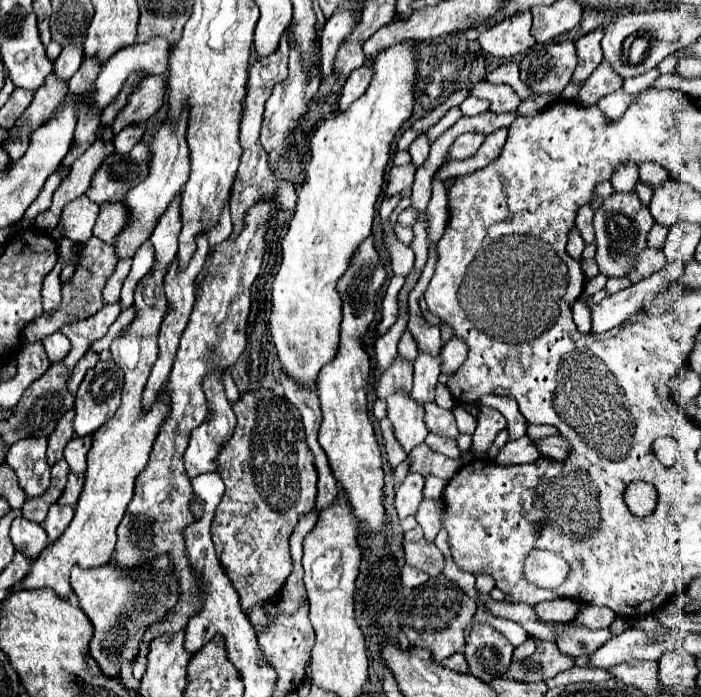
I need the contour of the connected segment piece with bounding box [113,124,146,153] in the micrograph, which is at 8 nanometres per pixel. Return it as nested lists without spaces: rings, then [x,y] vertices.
[[[137,124],[131,125],[129,129],[123,129],[115,139],[113,143],[117,145],[117,153],[129,153],[133,149],[133,145],[138,143],[145,134],[146,129]]]

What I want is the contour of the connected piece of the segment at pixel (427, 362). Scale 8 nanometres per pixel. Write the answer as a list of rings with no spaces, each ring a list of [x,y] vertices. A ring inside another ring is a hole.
[[[423,351],[417,353],[415,359],[415,373],[413,373],[413,389],[411,395],[417,403],[433,401],[435,399],[435,385],[441,373],[441,353],[427,355]]]

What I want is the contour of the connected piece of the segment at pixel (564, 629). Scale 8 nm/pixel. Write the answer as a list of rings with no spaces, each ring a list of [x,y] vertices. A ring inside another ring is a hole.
[[[577,619],[567,623],[549,623],[557,631],[557,645],[565,655],[579,657],[579,655],[591,655],[597,651],[605,641],[611,639],[609,629],[587,629],[585,625],[577,623]]]

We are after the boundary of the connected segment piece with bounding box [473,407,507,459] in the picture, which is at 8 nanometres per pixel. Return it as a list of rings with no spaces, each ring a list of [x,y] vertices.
[[[481,407],[481,413],[477,417],[477,429],[473,433],[473,449],[475,449],[477,457],[481,457],[481,459],[487,457],[487,449],[491,447],[497,433],[503,431],[505,427],[507,427],[507,421],[497,409]]]

